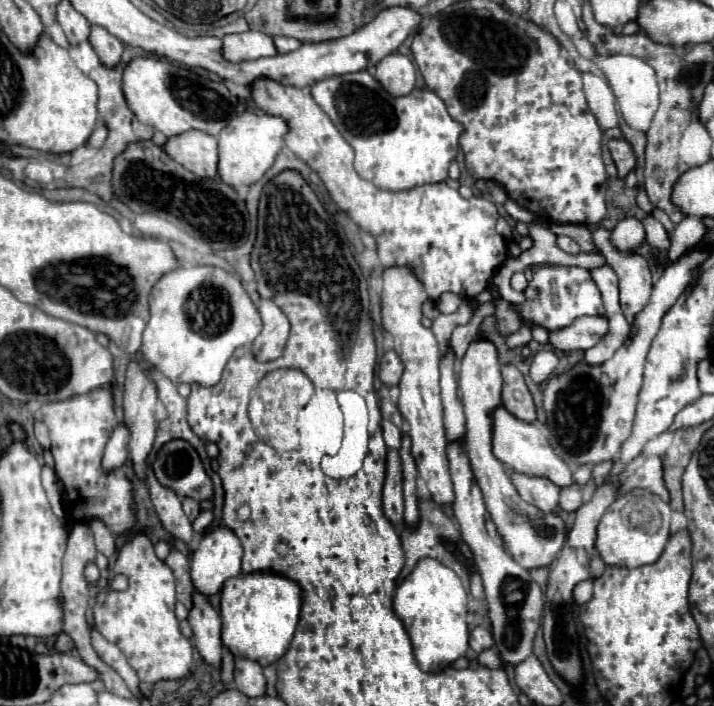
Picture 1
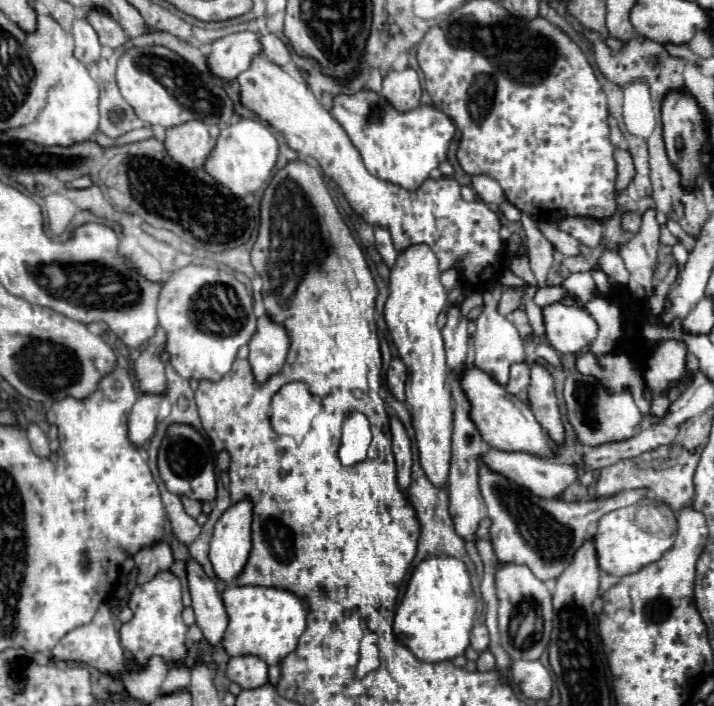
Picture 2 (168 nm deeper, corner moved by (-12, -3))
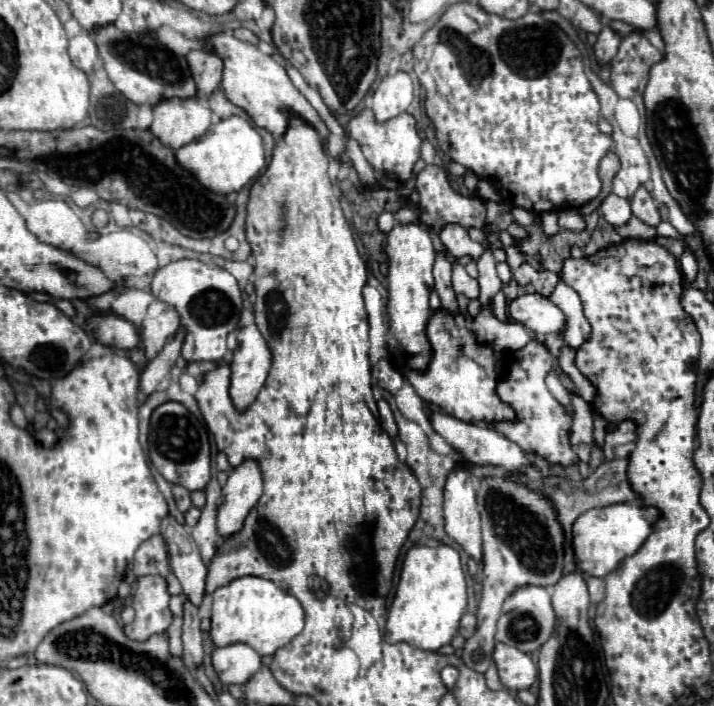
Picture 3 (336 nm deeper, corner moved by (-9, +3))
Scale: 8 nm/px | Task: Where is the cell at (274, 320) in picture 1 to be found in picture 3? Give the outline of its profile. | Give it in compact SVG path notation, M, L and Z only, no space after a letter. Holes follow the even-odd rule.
M257 325L241 327L237 331L237 341L239 349L235 349L231 359L229 393L237 409L245 409L255 401L261 385L265 383L273 365L273 355Z

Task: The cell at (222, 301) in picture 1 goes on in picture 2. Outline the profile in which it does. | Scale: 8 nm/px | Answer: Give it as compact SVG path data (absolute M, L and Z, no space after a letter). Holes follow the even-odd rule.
M188 265L168 277L158 297L158 321L168 333L170 365L184 379L198 381L224 377L236 359L238 347L246 345L256 331L252 297L246 287L230 273L204 265Z

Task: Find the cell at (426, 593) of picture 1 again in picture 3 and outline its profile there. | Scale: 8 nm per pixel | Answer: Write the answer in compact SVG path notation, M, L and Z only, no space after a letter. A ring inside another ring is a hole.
M437 545L437 547L411 547L405 555L401 579L397 585L395 599L389 609L387 625L385 625L385 641L387 643L409 643L423 651L439 651L443 645L449 645L451 639L459 631L459 621L467 609L467 585L465 585L465 573L461 567L459 553L449 545Z

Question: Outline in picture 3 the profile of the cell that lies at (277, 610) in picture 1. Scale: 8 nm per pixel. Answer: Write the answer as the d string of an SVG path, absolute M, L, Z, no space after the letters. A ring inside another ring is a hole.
M239 577L213 593L211 639L215 647L247 643L259 655L273 655L301 633L305 613L301 603L275 583L261 577Z

